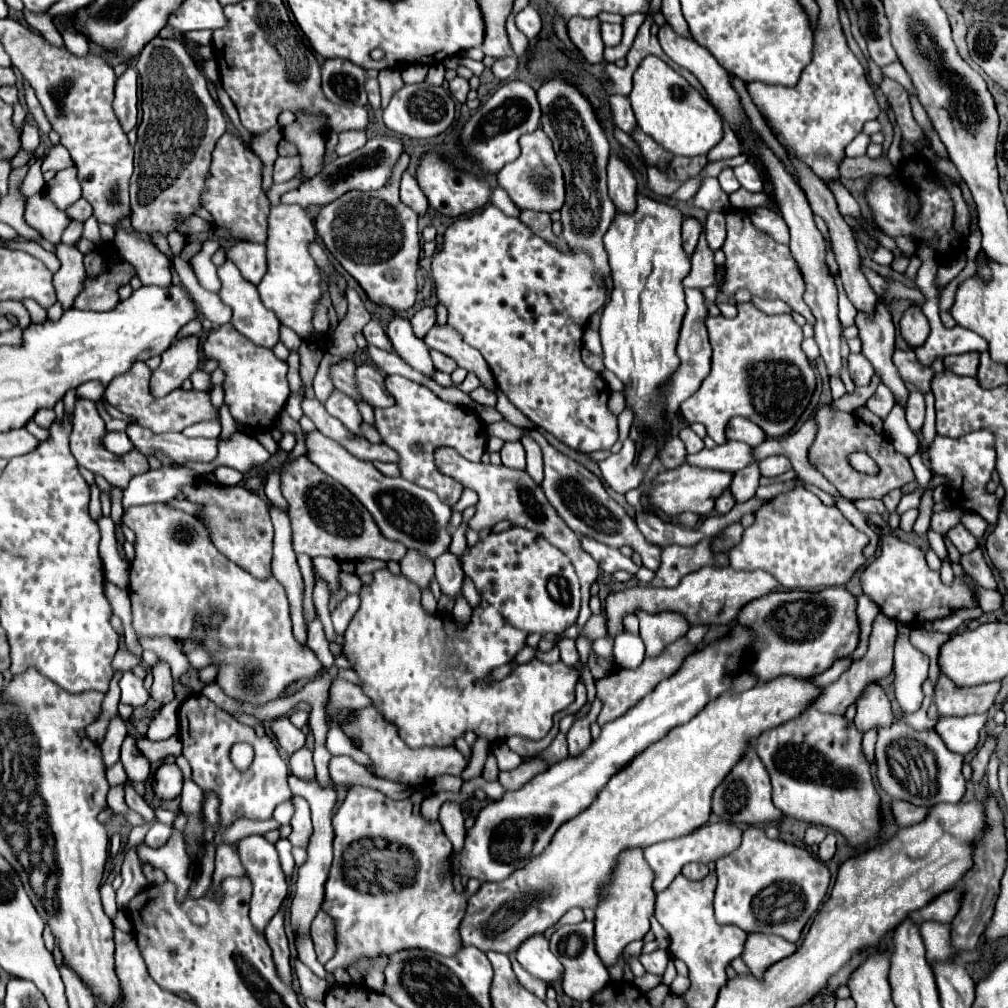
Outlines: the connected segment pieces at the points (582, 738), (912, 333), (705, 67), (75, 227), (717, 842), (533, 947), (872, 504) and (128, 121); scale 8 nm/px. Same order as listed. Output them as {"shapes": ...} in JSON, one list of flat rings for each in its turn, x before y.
{"shapes":[[[594,700,590,710,588,710,588,714,584,718,578,718,572,724,572,728,568,732,568,750,570,750,572,756,582,754,590,746,590,742,592,742,592,738,590,738,590,724,596,720,598,712,600,712,600,700]],[[910,306,904,312,904,316,900,320,900,334,906,340,906,344,914,350,926,342,926,338,930,334,930,326,928,326,928,320,918,306]],[[670,24,660,26,660,30,658,30,658,40,660,40,664,52,666,52,678,66,688,68,688,70,700,80,700,84,704,86,708,98,714,102,714,106,720,110,720,114,728,120,728,124,730,124,732,128,736,128,738,124,750,126,750,124,748,124,748,118,746,118,746,114,744,114,744,108,742,108,742,104,740,104,740,98,738,98,736,90,730,86,728,72,716,62,716,58,714,58,704,46,696,44,696,40,692,40,692,38,686,38,686,36,676,34]],[[71,220,70,224,62,234,61,242,70,245,76,244,76,242,78,242,82,237,82,232,83,224,78,221]],[[716,822,716,824,700,826,696,832,688,834,684,838,658,842,658,844,644,848,644,858,654,872,654,882,652,882,654,892,664,892,674,882,674,878,680,874,684,864,688,864,688,862,710,864,710,862,716,862,718,856,726,856,726,854,734,852,734,848,738,848,738,844,740,844,740,836,742,836,742,830,736,824]],[[542,934,526,938,516,950,516,958,532,976,546,982,556,982,562,978,562,964,558,964,558,958,550,952,548,940]],[[854,500,854,506,862,512,862,514,886,514,886,508,880,500]],[[134,64,126,68,126,72,116,80,116,98,114,112,126,132,136,126,136,110,138,110,138,70]]]}

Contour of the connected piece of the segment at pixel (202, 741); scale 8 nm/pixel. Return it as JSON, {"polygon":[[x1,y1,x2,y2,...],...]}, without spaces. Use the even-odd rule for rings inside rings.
{"polygon":[[192,694,180,706,180,728,178,736,184,746,184,756,192,766,192,780,206,792,216,792,220,800,220,822,218,830,226,830,238,818,250,820,270,820,278,804,292,796,288,788,288,764,282,760,278,744,270,734,262,738,240,722,236,722,228,712,220,710,202,694],[236,742,248,742,254,748,254,766,238,770,230,760,230,748]]}

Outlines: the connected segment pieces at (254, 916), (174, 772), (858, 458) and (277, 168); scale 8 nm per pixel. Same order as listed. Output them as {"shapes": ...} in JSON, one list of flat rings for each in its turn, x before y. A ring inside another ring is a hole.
{"shapes":[[[252,834,252,836,246,836,244,840,238,842,238,856,240,856,244,868,248,870,248,878,252,882,252,886,254,886,252,900,250,900,250,920,252,920,256,930,264,932,266,924,280,910,282,902,288,896,288,884,286,884,286,876,284,876,284,872,280,868,278,852,276,852,274,844,268,842,264,836]],[[162,764,154,774,152,788,162,800,174,800,182,792,182,782,184,778,176,764]],[[854,452,848,456,848,464,856,470,856,472,862,472,862,474,868,474,868,476,876,476,878,474,878,464,866,456,864,452]],[[300,156,278,158,274,164,274,182,288,182,300,172]]]}

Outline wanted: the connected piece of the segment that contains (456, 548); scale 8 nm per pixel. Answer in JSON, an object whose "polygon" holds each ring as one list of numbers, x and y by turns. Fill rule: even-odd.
{"polygon":[[462,523,459,528,452,534,452,542,450,544,450,551,455,554,458,558,463,554,467,548,466,542,466,530,468,526]]}

